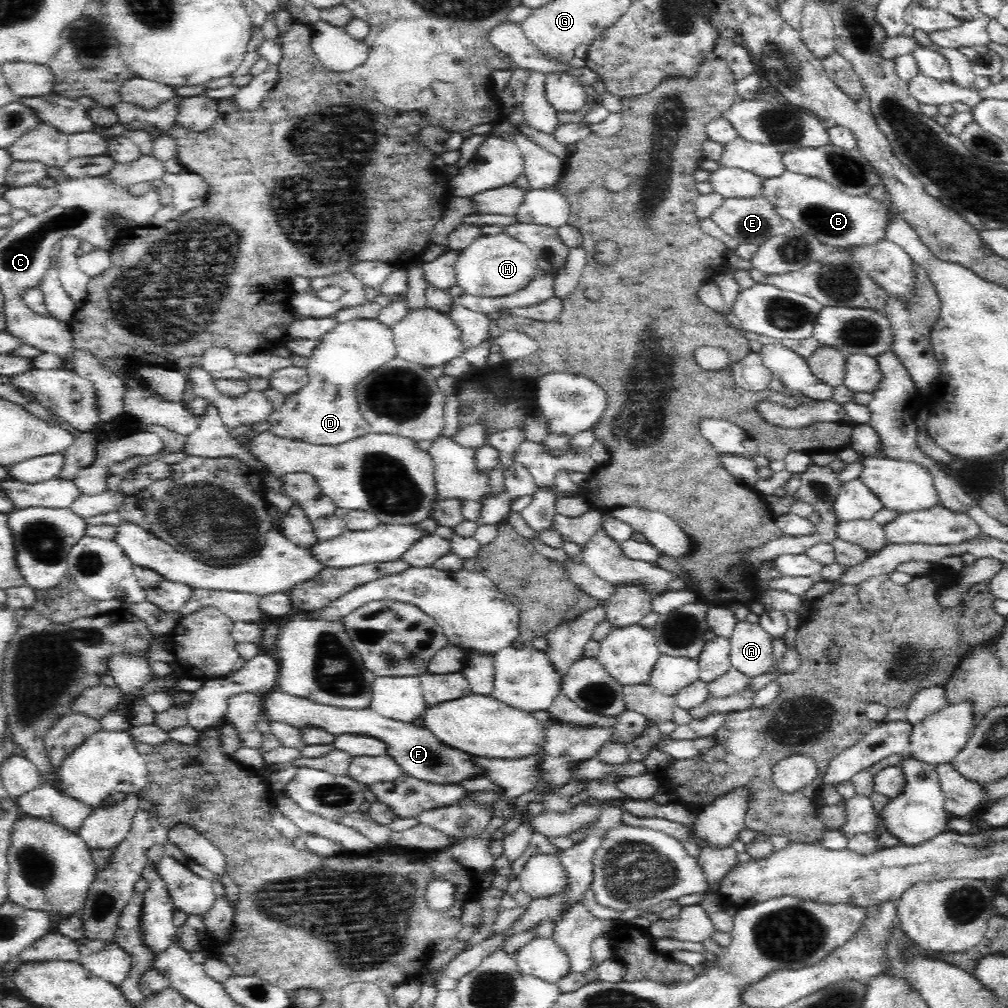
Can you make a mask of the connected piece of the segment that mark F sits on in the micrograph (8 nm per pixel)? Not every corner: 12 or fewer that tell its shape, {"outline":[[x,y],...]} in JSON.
{"outline":[[265,696],[268,721],[374,737],[406,776],[461,784],[476,756],[430,728],[365,710]]}

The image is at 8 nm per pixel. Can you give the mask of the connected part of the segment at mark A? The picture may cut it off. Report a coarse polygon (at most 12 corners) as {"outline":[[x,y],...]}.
{"outline":[[738,620],[729,639],[734,669],[754,678],[773,666],[773,636]]}

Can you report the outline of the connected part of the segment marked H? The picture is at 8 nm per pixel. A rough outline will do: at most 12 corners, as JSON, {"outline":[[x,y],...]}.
{"outline":[[506,234],[480,236],[455,264],[465,294],[528,286],[536,256]]}

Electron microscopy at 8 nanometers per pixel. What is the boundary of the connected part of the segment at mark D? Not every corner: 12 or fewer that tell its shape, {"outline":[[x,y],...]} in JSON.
{"outline":[[379,320],[342,322],[270,431],[319,445],[368,434],[357,385],[397,357]]}

